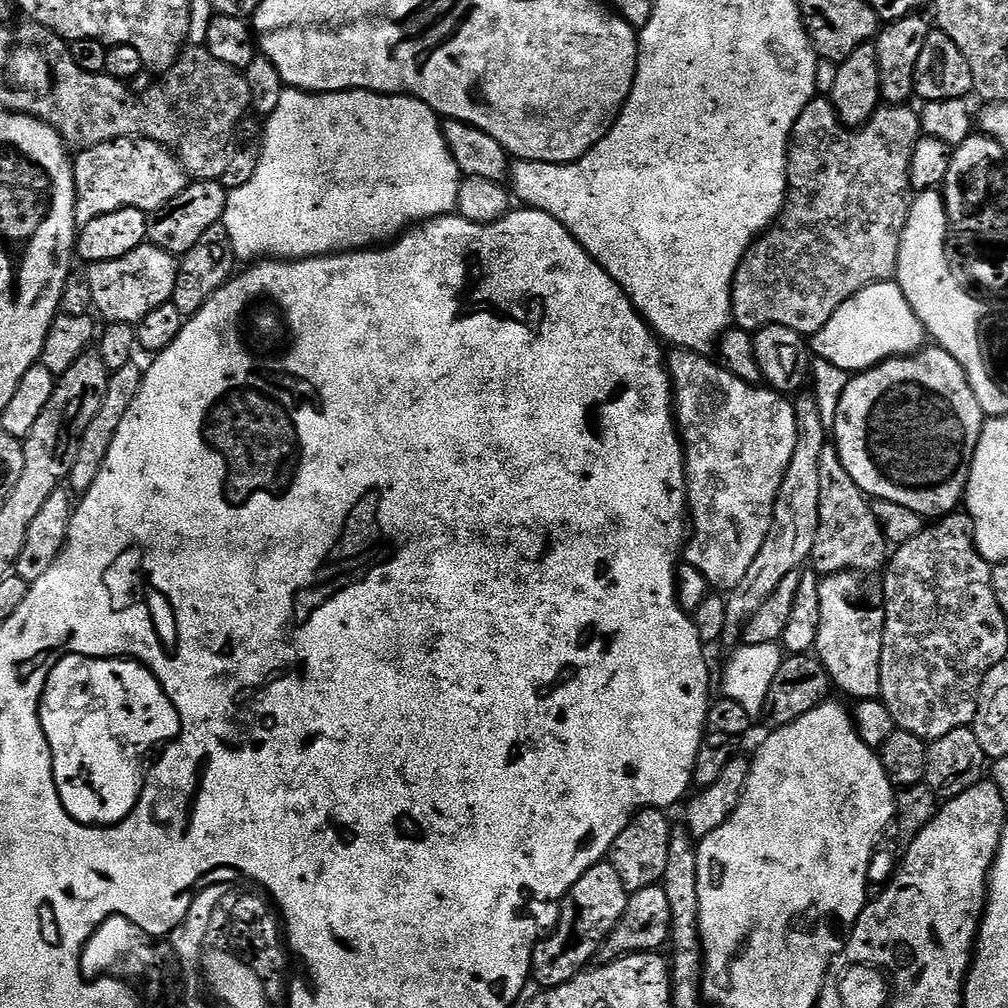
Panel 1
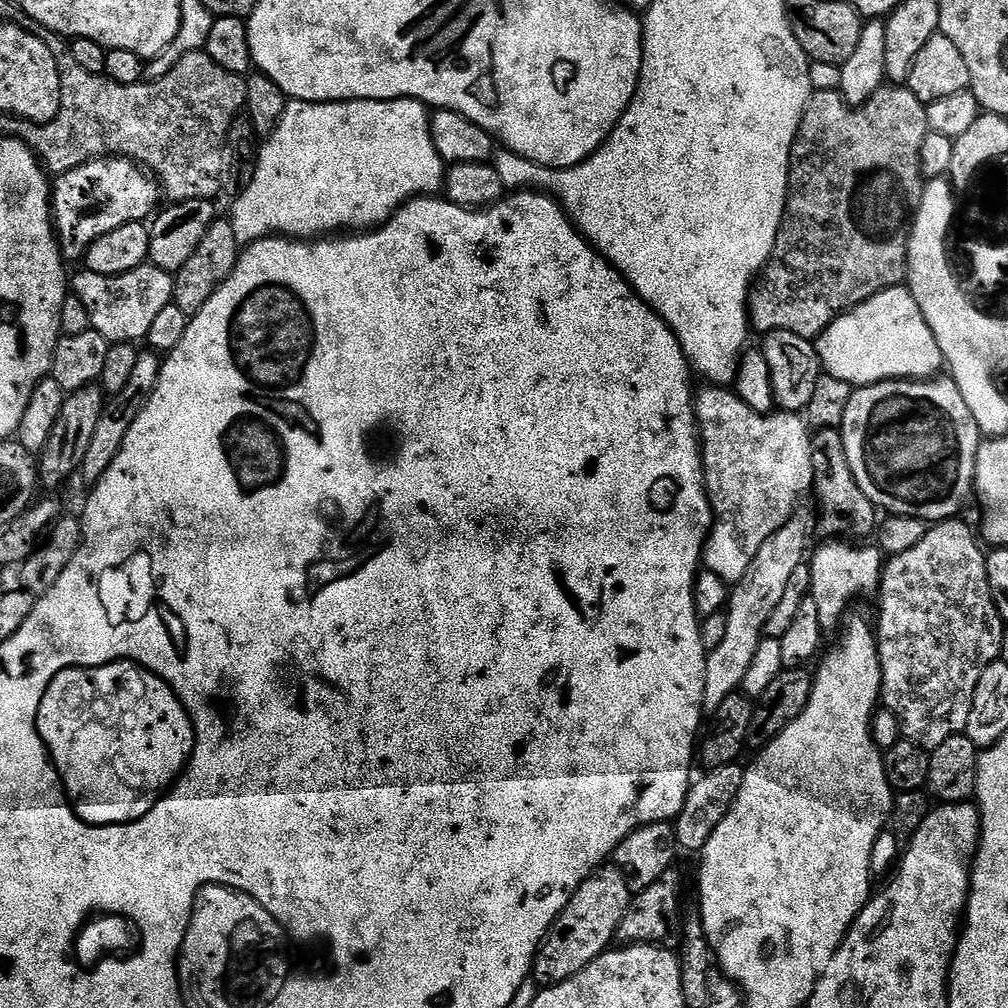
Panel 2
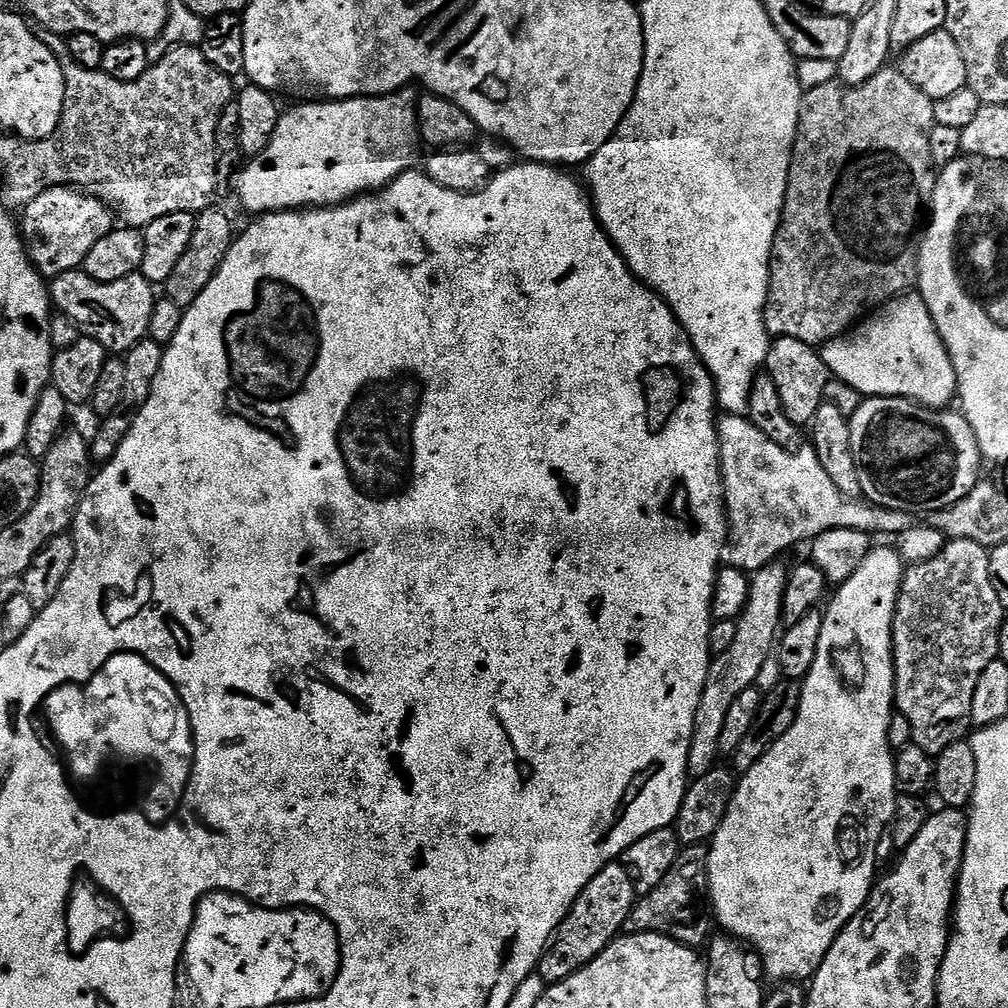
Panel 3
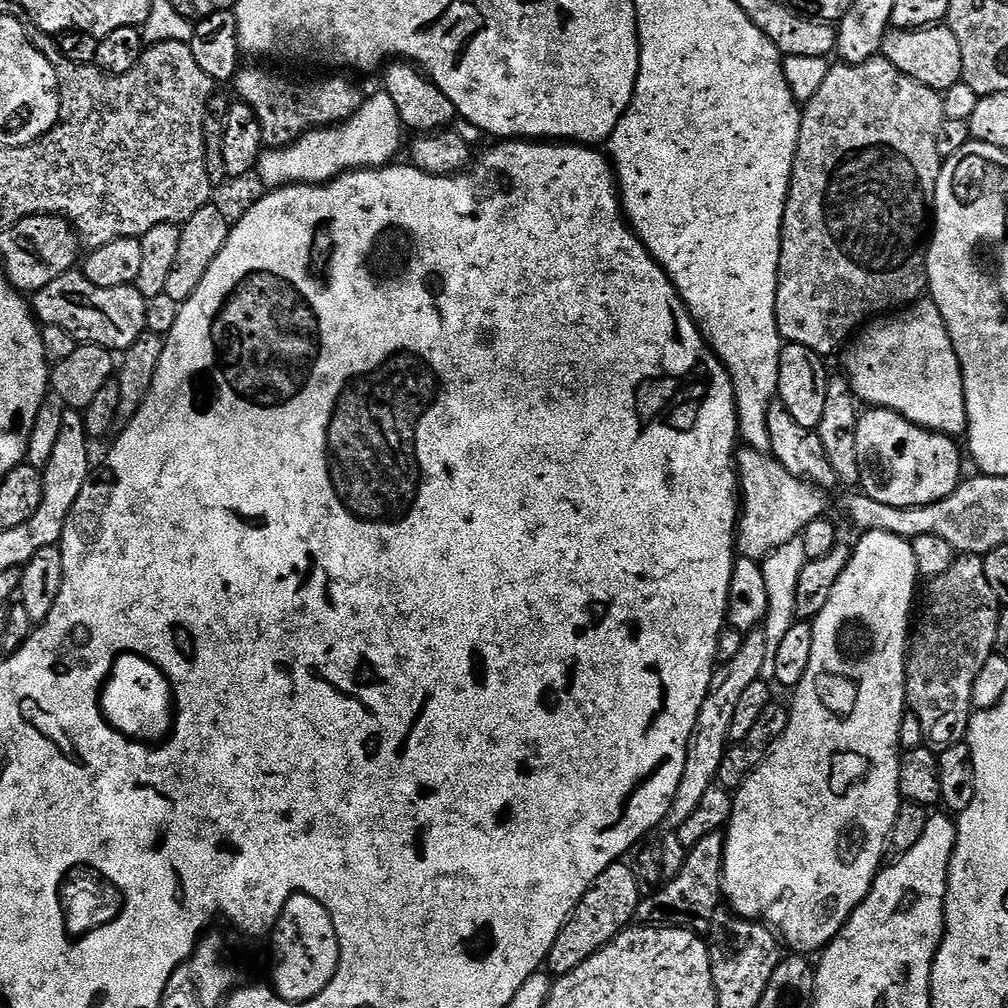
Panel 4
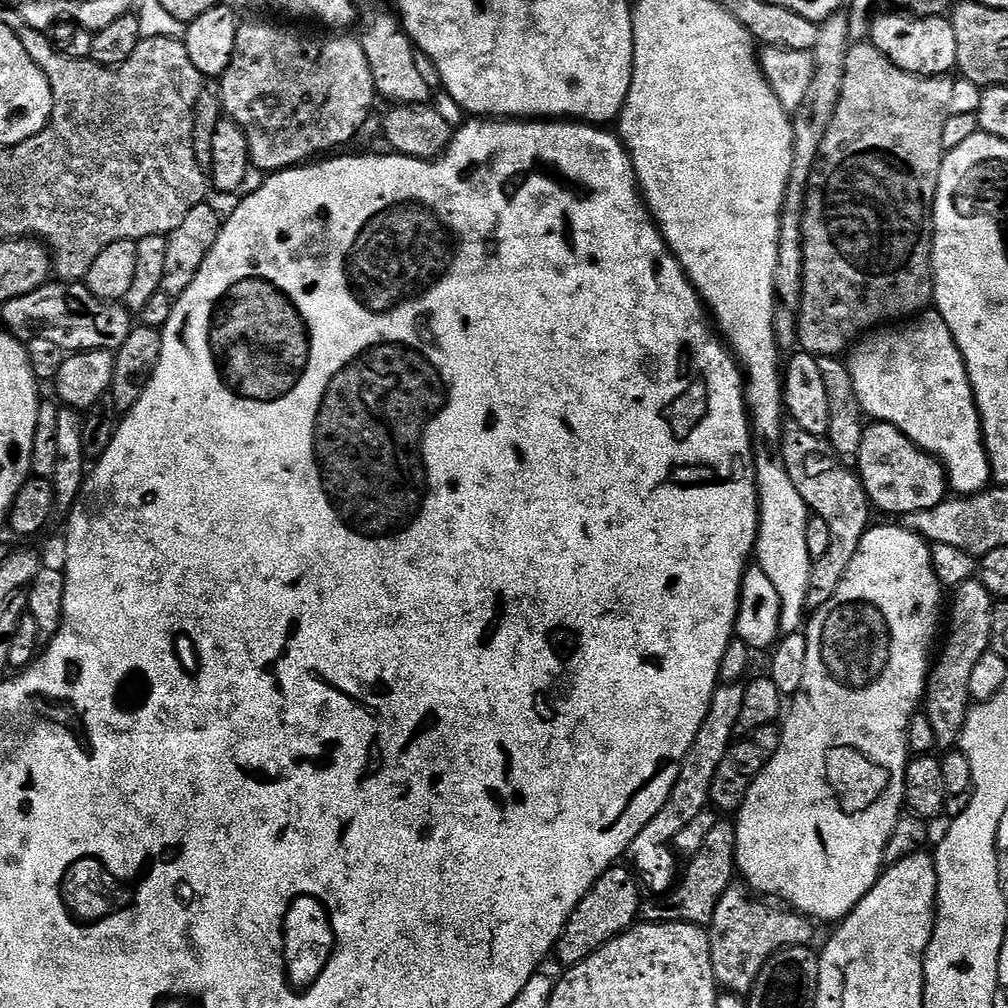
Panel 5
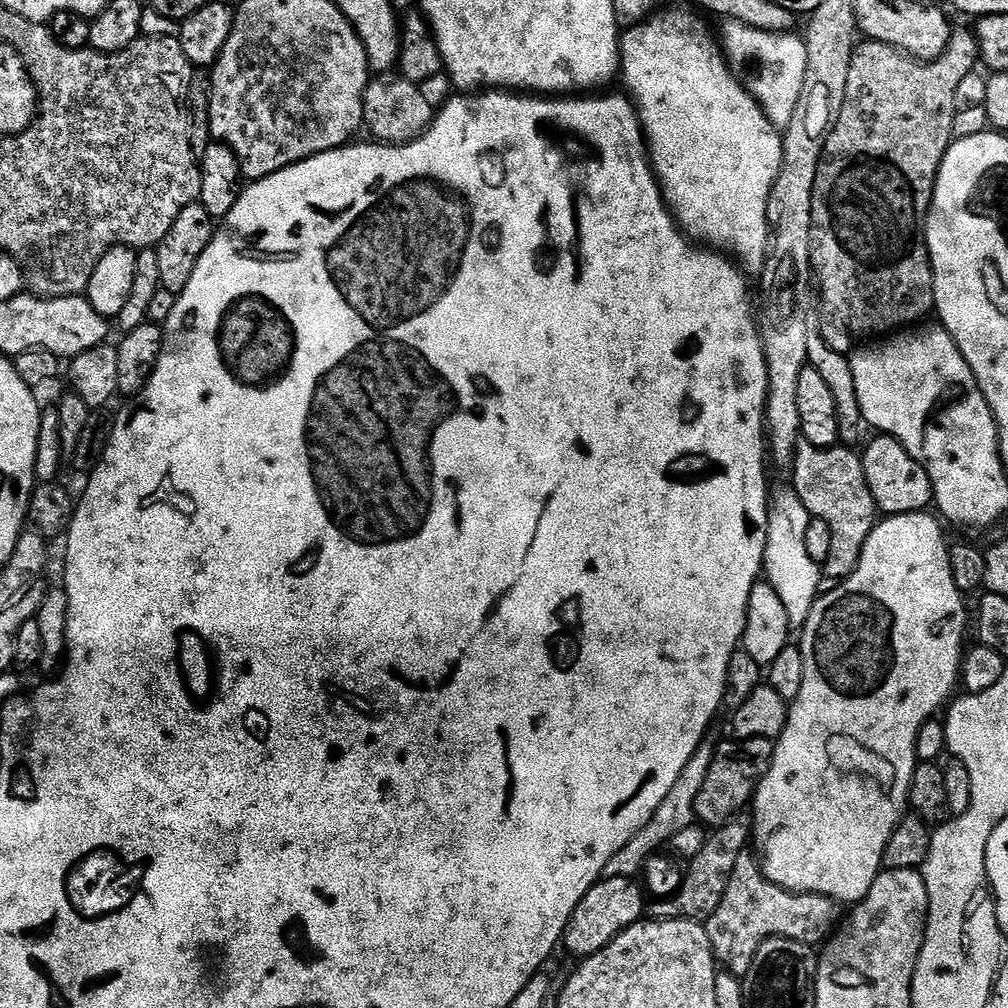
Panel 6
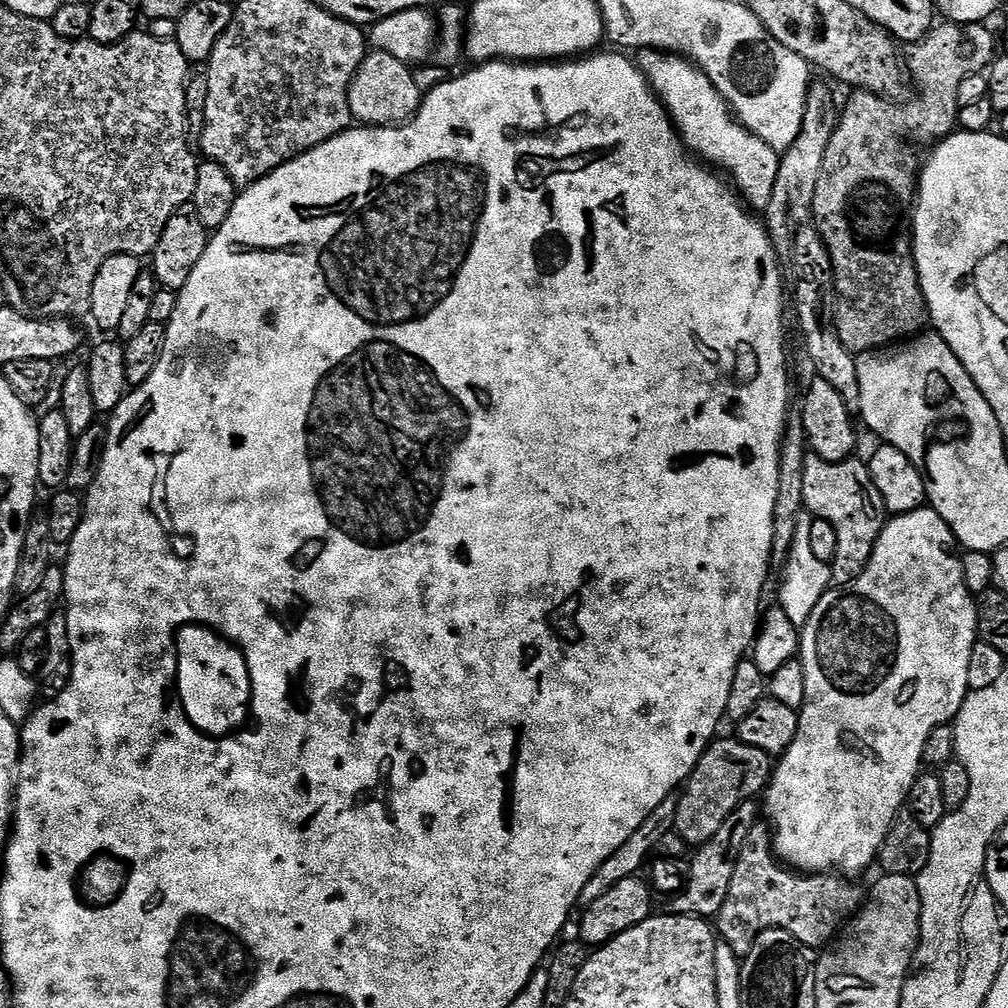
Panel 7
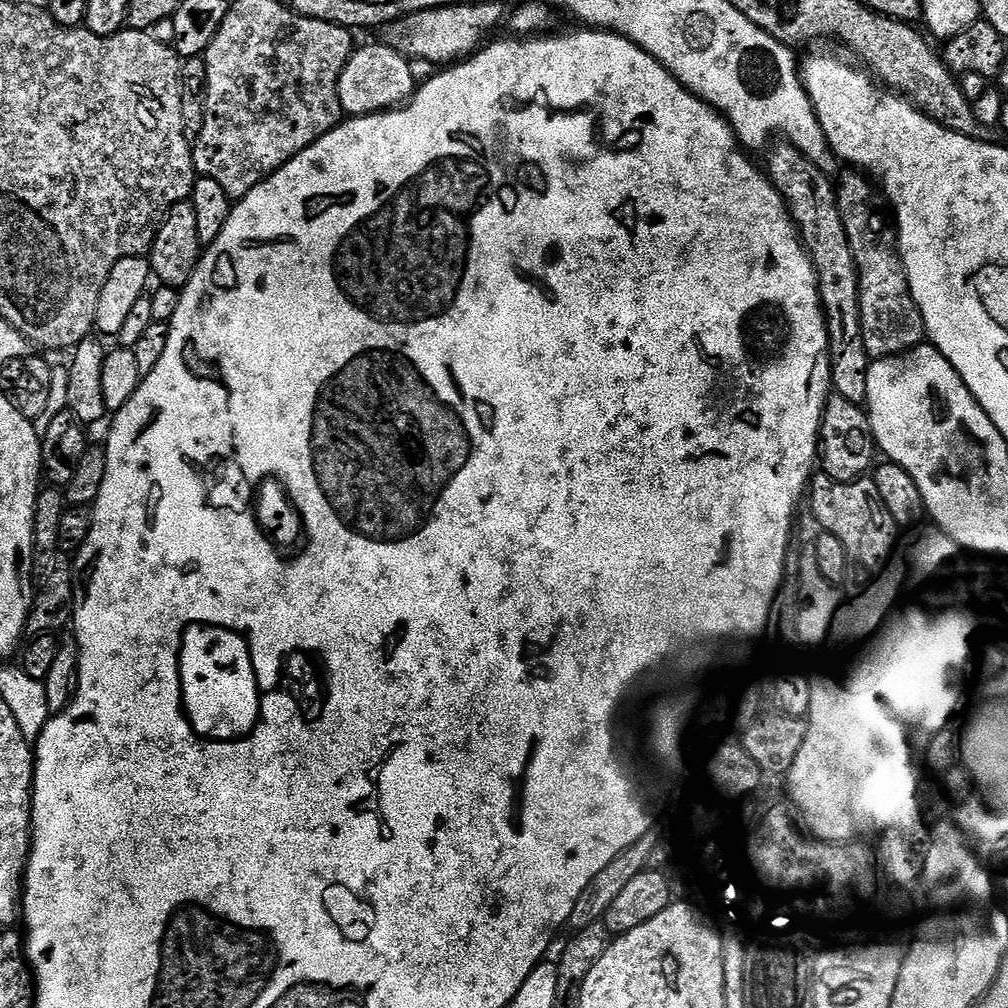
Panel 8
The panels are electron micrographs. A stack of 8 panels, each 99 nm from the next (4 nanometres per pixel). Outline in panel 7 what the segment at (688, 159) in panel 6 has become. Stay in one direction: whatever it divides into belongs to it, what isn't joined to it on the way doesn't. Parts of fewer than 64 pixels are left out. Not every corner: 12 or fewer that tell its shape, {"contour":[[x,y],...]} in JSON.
{"contour":[[692,61],[638,67],[685,149],[767,208],[781,153],[733,116]]}

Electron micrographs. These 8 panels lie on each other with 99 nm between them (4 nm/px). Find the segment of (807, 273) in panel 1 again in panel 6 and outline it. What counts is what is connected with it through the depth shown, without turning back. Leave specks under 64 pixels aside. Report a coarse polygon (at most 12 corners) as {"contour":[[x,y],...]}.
{"contour":[[852,51],[814,178],[820,335],[936,307],[926,221],[981,63]]}

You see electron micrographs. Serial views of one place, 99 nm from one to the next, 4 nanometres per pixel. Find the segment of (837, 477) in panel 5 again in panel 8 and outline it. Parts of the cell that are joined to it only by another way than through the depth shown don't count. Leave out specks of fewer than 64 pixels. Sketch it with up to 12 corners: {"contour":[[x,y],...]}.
{"contour":[[875,479],[810,481],[819,527],[867,585],[898,531]]}

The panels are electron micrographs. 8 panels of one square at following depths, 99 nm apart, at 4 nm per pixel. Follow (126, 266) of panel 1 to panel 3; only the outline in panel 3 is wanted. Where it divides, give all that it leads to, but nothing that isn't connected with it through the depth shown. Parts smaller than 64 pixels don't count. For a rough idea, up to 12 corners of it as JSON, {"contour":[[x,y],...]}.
{"contour":[[139,274],[55,277],[53,309],[112,354],[145,339],[157,289]]}

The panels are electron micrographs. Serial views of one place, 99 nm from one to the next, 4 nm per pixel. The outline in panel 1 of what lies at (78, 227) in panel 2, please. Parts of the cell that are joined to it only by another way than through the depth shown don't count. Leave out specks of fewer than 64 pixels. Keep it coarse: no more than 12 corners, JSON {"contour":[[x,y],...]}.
{"contour":[[153,140],[85,148],[72,169],[81,225],[163,213],[190,187]]}

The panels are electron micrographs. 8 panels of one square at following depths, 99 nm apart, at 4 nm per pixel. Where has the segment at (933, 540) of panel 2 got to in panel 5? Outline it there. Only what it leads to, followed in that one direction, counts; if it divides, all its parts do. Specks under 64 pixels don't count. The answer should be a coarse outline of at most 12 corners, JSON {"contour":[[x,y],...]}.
{"contour":[[973,578],[951,593],[948,637],[922,711],[941,749],[959,745],[970,674],[990,650],[994,597]]}

